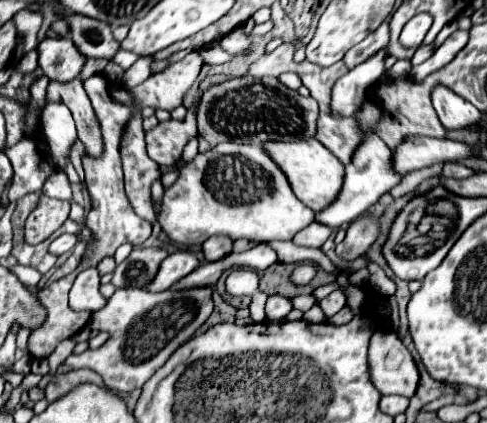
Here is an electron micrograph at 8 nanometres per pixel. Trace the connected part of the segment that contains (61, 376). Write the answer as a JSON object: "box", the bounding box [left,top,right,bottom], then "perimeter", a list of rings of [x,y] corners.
{"box":[45,369,107,403],"perimeter":[[[73,369],[73,371],[67,371],[67,373],[57,373],[49,381],[49,385],[45,387],[45,397],[47,397],[49,403],[53,403],[53,401],[61,399],[63,395],[67,395],[71,389],[75,389],[81,383],[95,383],[95,385],[107,389],[103,379],[97,373],[93,373],[91,369]]]}

